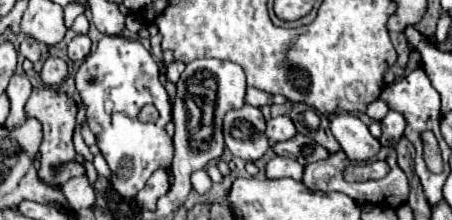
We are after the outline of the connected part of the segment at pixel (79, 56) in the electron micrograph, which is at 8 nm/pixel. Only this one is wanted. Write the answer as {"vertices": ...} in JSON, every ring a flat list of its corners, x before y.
{"vertices":[[76,35,70,43,68,43,68,57,72,61,82,61,88,53,90,53,90,37,88,35]]}

